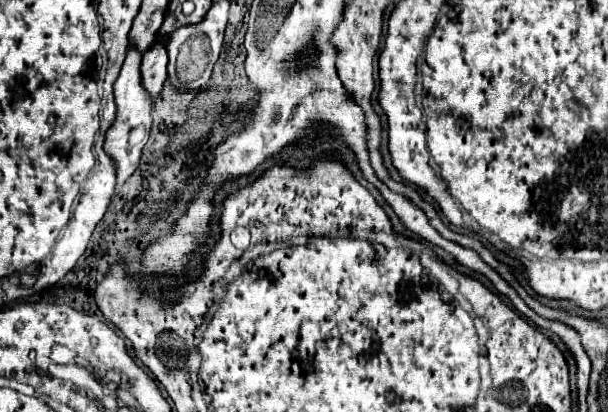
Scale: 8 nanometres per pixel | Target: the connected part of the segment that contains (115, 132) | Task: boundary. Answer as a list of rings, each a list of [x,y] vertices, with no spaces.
[[[128,49],[126,61],[124,61],[122,71],[120,71],[120,77],[114,83],[114,101],[116,101],[116,109],[118,111],[116,111],[116,121],[106,131],[104,151],[116,165],[116,193],[120,191],[124,181],[138,169],[140,155],[142,155],[144,145],[148,143],[150,127],[152,127],[152,117],[150,117],[152,101],[150,101],[150,95],[146,95],[146,89],[142,87],[140,63],[142,63],[142,57],[138,55],[138,51]]]

